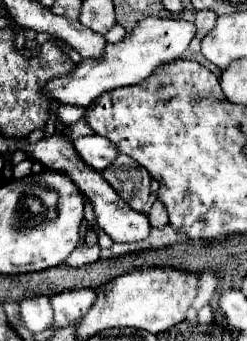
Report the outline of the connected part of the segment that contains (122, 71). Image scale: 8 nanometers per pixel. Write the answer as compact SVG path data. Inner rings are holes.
M148 17L140 21L120 43L106 43L106 49L98 59L82 59L82 63L78 63L68 75L50 79L44 85L42 93L48 99L58 101L60 105L78 105L86 109L100 93L112 91L116 87L138 85L140 81L150 77L150 73L158 65L182 57L194 35L196 25L190 21Z

